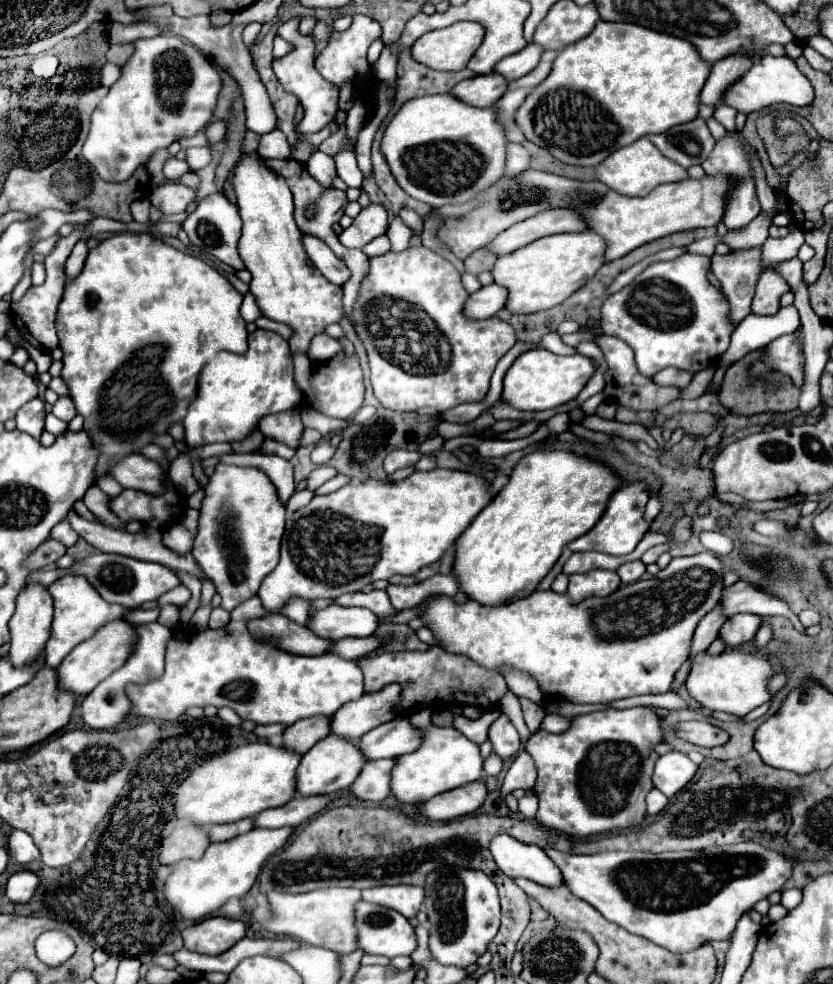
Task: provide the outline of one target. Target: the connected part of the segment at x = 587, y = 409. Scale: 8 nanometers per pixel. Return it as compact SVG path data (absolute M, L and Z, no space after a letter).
M600 392L592 397L590 397L589 399L587 399L581 406L582 410L585 412L586 415L590 416L590 415L594 415L596 411L596 409L598 408L598 406L603 403L605 400L605 395Z

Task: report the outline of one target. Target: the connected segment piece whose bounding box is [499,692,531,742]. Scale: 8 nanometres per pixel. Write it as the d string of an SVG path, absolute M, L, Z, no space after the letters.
M509 692L509 694L505 694L505 696L501 698L501 702L499 702L499 708L501 708L501 712L503 712L503 714L507 714L507 716L509 716L511 724L515 724L515 728L517 728L517 732L519 732L519 736L521 736L521 742L527 742L527 740L529 740L529 736L531 736L531 732L529 732L529 730L527 730L527 726L525 726L519 698L517 698L515 694L511 694L511 692Z

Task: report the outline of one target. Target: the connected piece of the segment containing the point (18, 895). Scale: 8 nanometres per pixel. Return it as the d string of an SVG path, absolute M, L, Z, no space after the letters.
M29 870L15 872L5 884L5 896L13 904L25 904L33 896L37 884L39 884L39 878L33 872L29 872Z

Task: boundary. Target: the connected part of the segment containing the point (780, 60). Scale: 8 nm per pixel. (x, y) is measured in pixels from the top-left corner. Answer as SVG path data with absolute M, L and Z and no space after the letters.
M763 54L735 84L735 88L727 88L727 96L723 96L723 104L731 106L739 112L755 112L771 104L793 104L793 106L807 106L813 100L813 86L811 82L797 70L795 62L789 56L771 56Z

